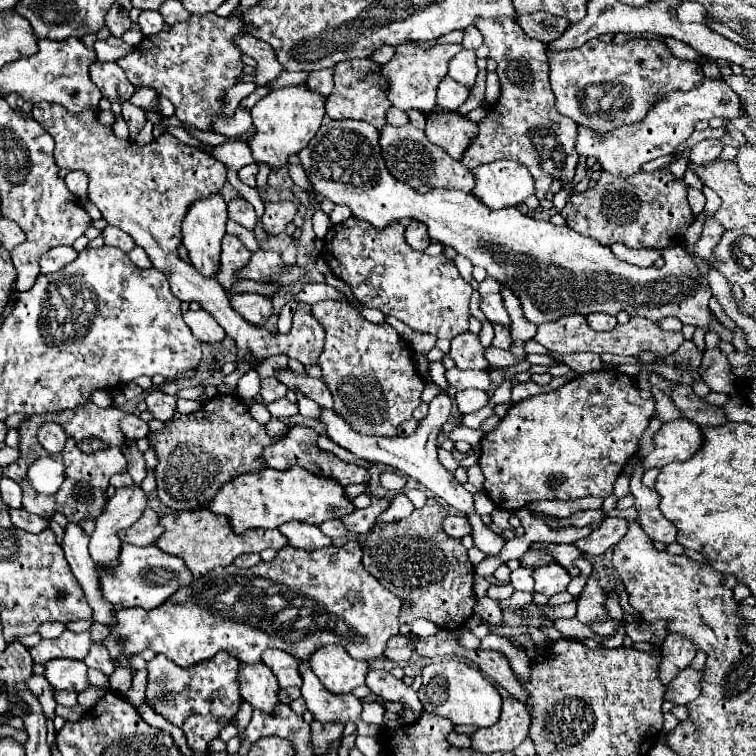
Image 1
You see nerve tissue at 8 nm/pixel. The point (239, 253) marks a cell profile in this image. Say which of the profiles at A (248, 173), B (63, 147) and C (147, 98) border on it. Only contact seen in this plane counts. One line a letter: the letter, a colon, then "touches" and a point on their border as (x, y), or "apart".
A: apart
B: touches (220, 284)
C: apart

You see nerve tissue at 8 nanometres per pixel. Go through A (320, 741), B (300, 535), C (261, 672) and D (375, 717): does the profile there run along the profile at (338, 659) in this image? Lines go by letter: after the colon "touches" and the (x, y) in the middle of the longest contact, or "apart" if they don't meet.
A: apart
B: apart
C: apart
D: apart

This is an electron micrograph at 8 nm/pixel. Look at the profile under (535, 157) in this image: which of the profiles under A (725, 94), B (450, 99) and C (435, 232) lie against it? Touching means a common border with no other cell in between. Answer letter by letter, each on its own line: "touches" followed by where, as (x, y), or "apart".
A: touches (574, 142)
B: apart
C: apart

